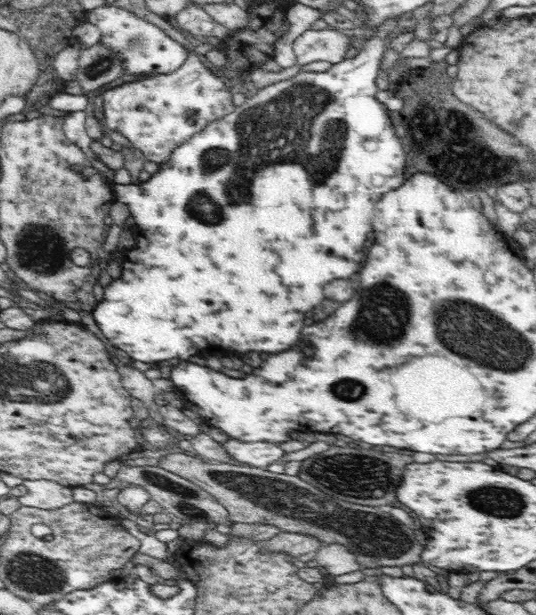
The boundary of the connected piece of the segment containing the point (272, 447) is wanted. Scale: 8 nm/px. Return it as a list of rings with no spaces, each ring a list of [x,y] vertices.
[[[229,438],[221,445],[232,460],[259,469],[278,462],[285,454],[278,445],[271,442],[242,442],[238,439]]]

